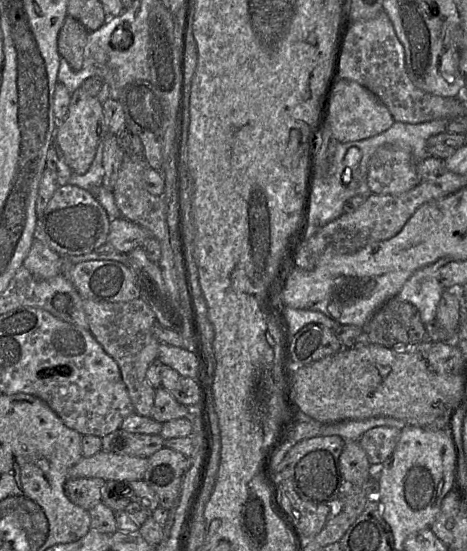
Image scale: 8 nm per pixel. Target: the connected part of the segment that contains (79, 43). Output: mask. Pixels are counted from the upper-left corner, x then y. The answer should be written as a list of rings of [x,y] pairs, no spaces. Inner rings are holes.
[[[66,17],[58,35],[58,53],[73,70],[82,68],[87,35],[87,29],[78,20]]]

